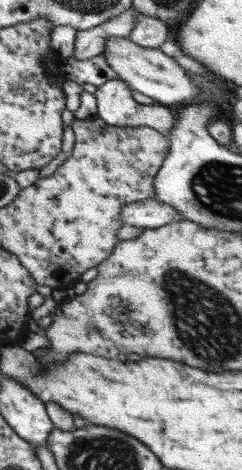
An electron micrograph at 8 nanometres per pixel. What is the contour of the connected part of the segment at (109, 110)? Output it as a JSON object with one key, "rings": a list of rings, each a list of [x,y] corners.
{"rings":[[[118,78],[99,85],[94,93],[96,117],[116,127],[150,127],[163,136],[176,127],[175,111],[160,104],[142,105],[132,97],[127,85]]]}

